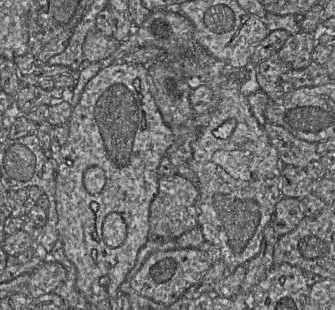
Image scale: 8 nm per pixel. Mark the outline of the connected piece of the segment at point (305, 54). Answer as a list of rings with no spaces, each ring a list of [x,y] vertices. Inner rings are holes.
[[[299,32],[289,35],[277,54],[288,68],[301,70],[312,62],[312,52],[316,43],[317,32],[313,34]]]

